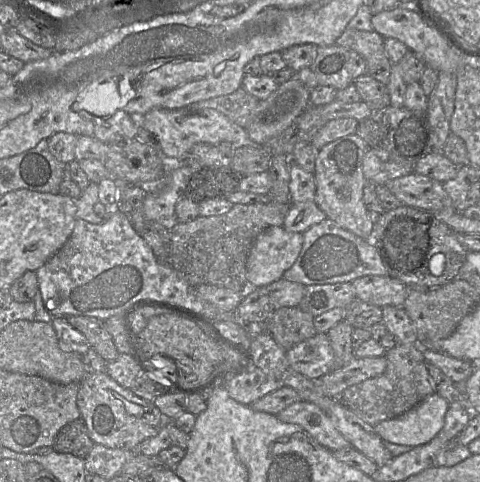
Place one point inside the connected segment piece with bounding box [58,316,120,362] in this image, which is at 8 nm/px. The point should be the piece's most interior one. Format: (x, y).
(93, 329)

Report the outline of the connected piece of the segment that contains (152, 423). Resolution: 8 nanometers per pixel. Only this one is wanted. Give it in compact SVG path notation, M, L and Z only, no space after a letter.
M107 372L85 376L80 382L77 406L92 441L108 448L137 450L142 441L156 436L169 421L174 421L161 413L153 401L145 400L131 389L120 386Z

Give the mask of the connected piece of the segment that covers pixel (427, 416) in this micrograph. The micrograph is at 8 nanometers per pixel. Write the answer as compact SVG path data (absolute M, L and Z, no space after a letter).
M437 393L426 397L408 412L374 426L386 442L417 447L430 442L443 428L450 404Z

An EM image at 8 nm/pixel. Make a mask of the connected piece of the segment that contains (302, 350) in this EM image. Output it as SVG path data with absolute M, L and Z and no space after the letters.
M316 333L287 351L293 370L310 378L319 378L334 370L335 355L327 333Z

